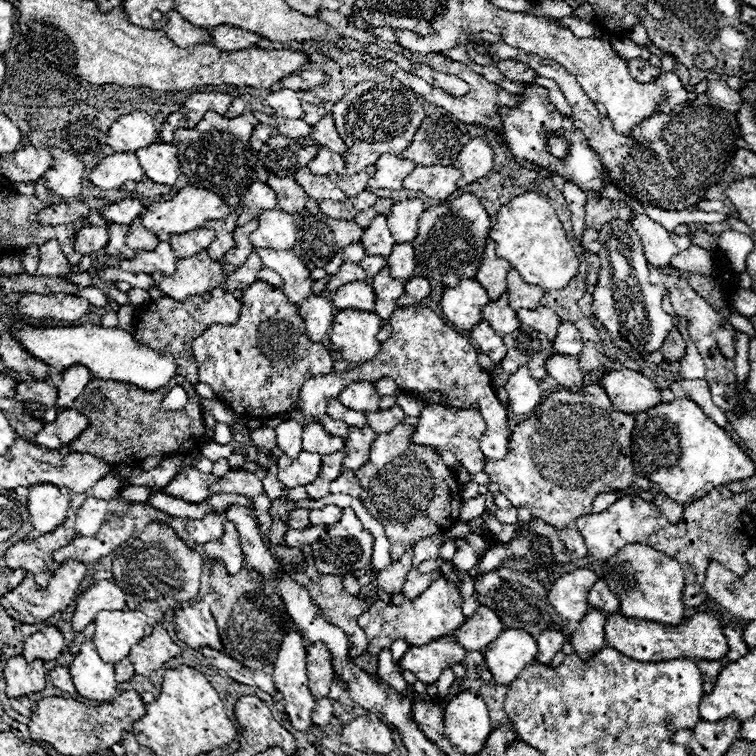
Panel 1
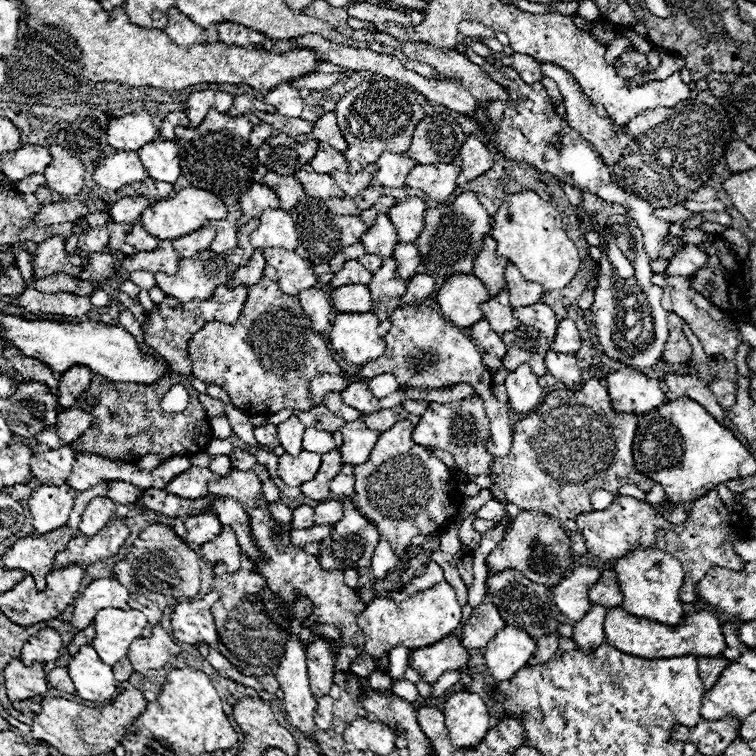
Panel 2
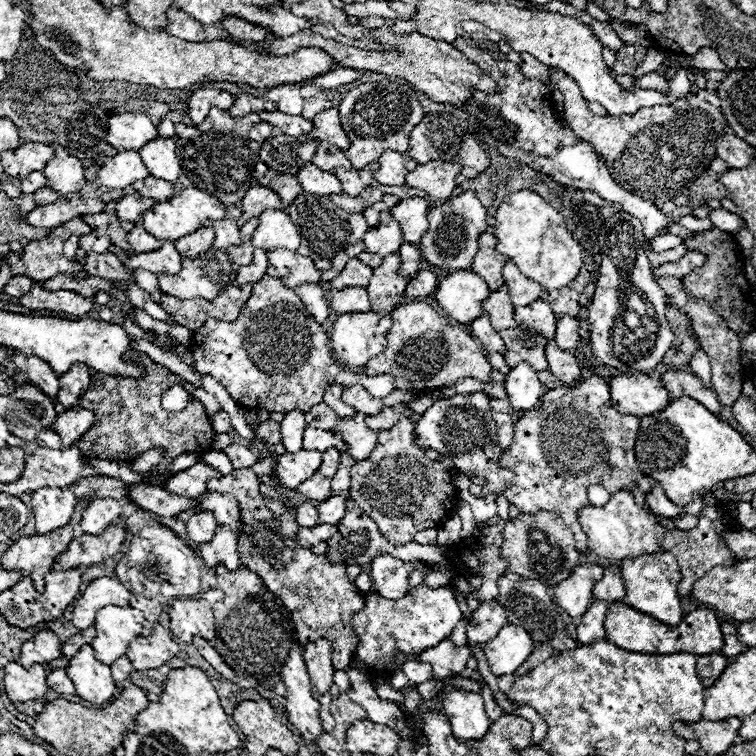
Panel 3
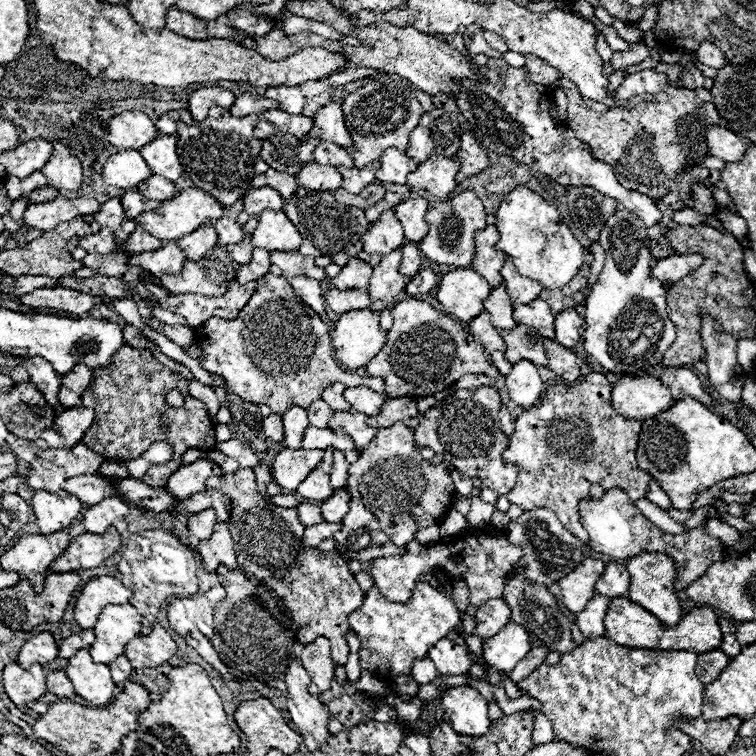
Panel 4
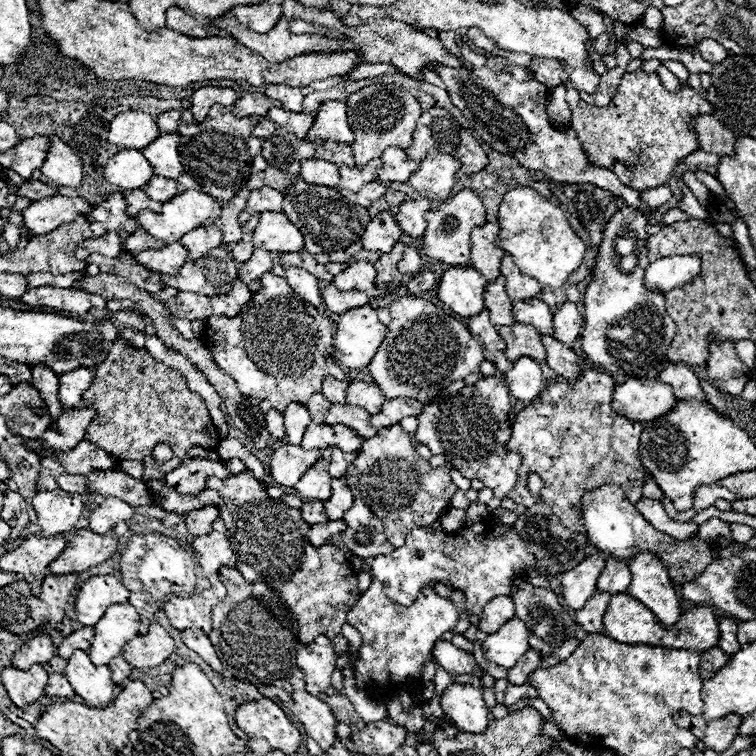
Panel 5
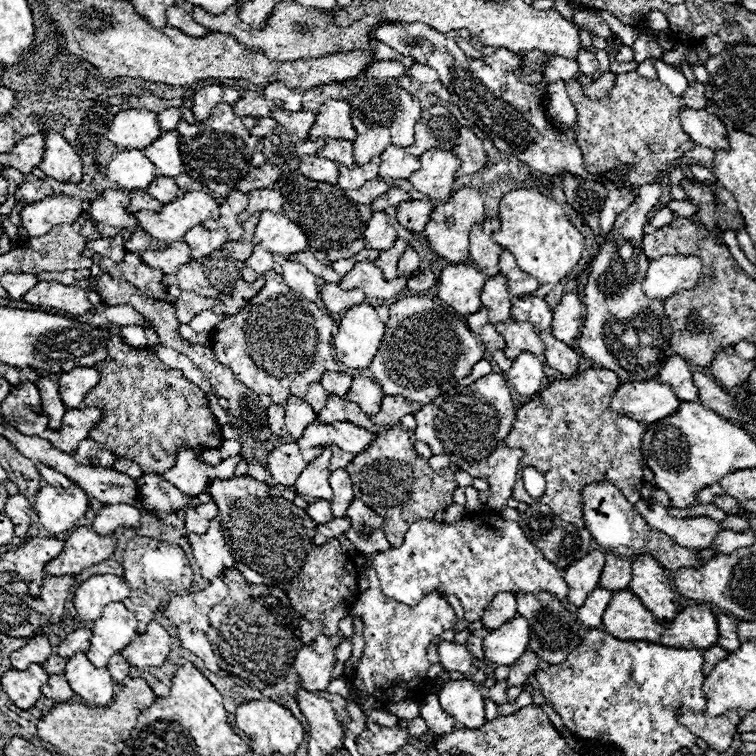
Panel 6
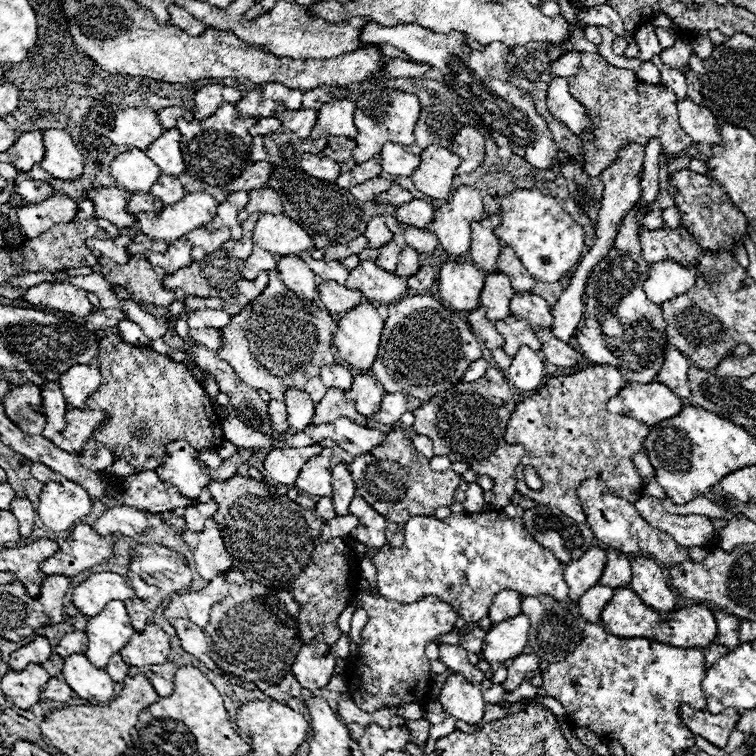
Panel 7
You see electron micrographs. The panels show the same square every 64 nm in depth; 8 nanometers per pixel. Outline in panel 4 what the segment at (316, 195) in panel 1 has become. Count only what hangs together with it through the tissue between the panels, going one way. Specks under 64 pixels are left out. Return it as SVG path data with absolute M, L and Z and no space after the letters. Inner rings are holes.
M306 162L298 174L300 184L308 190L338 190L342 186L342 176L334 166L320 166L316 162Z

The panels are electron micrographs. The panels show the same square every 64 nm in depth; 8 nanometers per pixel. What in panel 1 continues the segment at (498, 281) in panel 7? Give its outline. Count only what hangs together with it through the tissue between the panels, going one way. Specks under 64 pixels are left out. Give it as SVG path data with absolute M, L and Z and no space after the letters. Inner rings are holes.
M508 292L502 294L498 300L490 300L482 308L482 318L498 332L498 334L510 334L516 328L520 328L520 322L516 318L516 312L508 304Z

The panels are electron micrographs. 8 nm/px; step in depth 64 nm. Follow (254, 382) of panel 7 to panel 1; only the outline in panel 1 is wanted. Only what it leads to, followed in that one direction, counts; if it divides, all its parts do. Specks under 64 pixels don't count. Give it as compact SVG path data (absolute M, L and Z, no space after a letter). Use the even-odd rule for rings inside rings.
M262 280L244 290L240 320L234 326L212 324L192 342L192 354L198 366L198 380L208 384L236 414L246 418L272 418L298 406L304 382L316 374L332 372L332 358L320 342L310 342L300 310L278 290ZM380 378L378 382L374 382L374 388L378 392L378 396L398 396L400 388L396 386L396 382L392 378Z

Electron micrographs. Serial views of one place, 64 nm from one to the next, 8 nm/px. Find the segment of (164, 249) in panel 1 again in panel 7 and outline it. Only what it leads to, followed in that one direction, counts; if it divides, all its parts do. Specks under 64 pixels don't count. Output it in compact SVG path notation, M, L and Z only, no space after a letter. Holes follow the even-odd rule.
M180 238L172 242L164 254L146 252L144 258L150 260L154 266L162 266L168 274L174 274L180 268L186 268L192 264L192 244L186 238Z

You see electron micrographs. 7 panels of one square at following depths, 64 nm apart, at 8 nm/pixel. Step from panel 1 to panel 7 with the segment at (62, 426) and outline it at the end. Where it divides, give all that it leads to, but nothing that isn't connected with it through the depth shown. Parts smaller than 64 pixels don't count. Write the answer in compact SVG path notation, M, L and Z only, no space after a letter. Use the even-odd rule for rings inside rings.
M68 410L66 430L58 438L58 448L66 452L82 452L84 444L94 436L94 430L108 418L104 410Z

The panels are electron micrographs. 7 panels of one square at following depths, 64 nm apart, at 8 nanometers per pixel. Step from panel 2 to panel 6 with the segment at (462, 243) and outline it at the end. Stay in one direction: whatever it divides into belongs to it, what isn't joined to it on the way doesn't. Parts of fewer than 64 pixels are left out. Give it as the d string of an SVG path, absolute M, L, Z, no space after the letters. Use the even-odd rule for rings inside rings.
M460 188L444 204L434 208L434 212L430 214L430 222L424 228L424 234L430 242L430 248L436 254L440 254L442 258L446 258L452 264L458 264L458 262L464 262L470 256L468 254L468 236L470 236L472 226L476 222L484 222L484 220L486 220L486 214L484 214L482 196L474 188Z

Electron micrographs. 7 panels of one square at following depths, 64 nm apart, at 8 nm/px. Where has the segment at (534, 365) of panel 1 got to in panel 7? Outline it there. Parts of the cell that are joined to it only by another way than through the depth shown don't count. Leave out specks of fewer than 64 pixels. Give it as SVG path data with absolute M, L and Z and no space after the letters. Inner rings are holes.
M506 316L504 320L496 320L494 322L494 326L496 326L496 330L504 336L504 352L508 354L508 356L512 356L512 354L516 354L516 350L522 346L522 344L526 344L526 346L532 346L532 350L540 350L542 348L542 344L540 344L540 340L536 338L536 334L534 334L534 328L530 326L530 322L526 320L526 318L520 318L520 316Z

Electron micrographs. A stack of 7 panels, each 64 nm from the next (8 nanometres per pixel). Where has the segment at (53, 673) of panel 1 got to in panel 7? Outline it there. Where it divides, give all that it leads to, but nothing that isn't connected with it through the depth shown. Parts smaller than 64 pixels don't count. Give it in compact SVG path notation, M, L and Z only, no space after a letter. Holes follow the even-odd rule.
M50 678L48 684L40 690L40 698L42 700L52 700L52 702L70 702L72 698L76 698L76 694L72 692L72 688L58 680L58 678Z

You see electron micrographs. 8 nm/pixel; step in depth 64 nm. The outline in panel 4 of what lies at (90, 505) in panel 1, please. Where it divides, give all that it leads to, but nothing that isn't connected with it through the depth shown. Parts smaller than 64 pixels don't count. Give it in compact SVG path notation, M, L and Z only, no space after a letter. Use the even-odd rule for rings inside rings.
M108 496L102 502L90 506L84 514L84 530L92 534L104 534L116 518L124 518L128 514L128 504L118 496Z

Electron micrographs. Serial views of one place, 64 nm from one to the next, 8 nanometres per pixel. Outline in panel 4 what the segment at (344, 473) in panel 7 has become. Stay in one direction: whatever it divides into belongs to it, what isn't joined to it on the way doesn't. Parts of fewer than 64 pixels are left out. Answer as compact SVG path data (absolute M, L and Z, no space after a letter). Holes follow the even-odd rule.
M346 488L334 490L332 498L328 498L328 502L322 502L320 508L326 522L340 522L350 508L350 492Z

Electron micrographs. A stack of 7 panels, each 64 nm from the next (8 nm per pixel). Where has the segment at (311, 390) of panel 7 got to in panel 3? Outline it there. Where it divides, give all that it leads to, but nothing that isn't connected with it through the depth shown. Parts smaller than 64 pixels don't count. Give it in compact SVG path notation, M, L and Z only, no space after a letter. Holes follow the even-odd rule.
M324 402L316 404L312 410L306 412L306 422L308 426L314 426L314 428L324 428L324 430L332 430L334 424L336 424L338 416L334 410L330 410Z

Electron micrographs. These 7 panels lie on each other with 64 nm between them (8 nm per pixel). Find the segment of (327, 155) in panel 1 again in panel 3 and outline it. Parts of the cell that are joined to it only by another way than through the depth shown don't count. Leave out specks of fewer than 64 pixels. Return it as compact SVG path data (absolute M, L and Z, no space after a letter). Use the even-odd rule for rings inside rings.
M320 142L318 144L316 154L312 158L312 164L316 164L320 170L332 170L332 168L338 168L338 166L346 168L346 170L352 168L352 164L346 158L346 154L340 148L332 146L330 142Z

